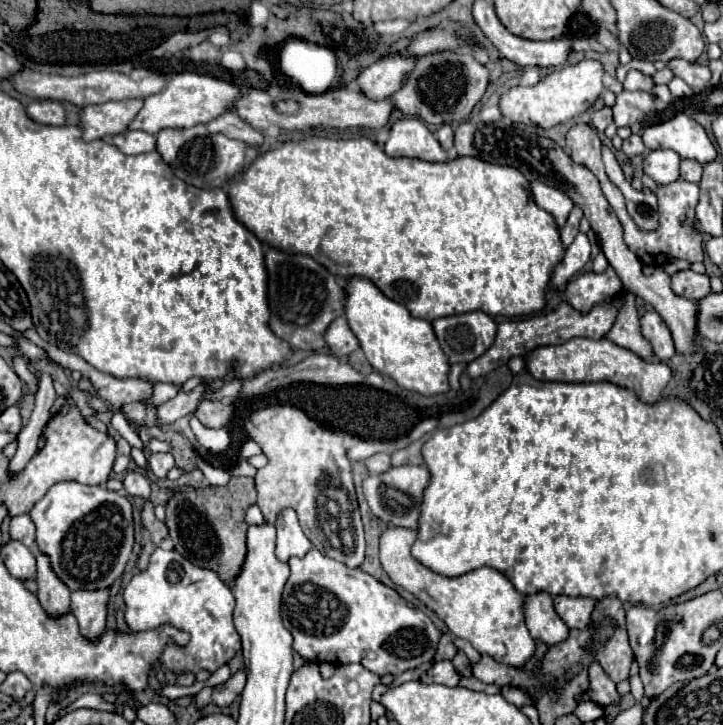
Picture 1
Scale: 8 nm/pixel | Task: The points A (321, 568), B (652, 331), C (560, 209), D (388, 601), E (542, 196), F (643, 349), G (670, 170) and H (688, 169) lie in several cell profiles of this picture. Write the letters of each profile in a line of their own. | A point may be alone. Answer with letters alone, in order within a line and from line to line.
A D
B
C E
F
G
H

